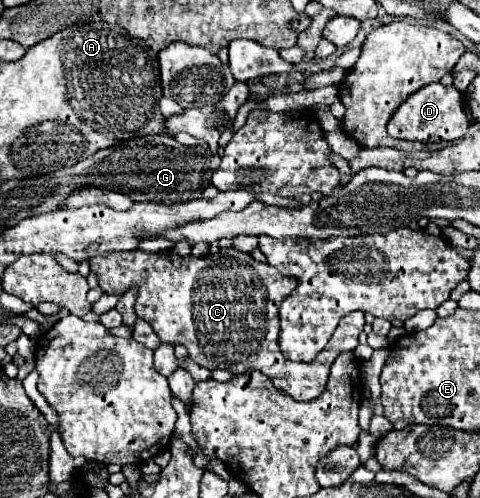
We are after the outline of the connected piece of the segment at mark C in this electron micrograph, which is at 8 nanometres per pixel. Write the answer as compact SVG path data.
M233 247L205 257L181 257L175 251L115 251L93 257L89 265L99 275L99 285L107 293L125 293L137 287L137 315L151 323L161 341L185 345L189 357L197 365L227 369L235 375L259 369L277 389L283 389L295 401L311 401L323 393L333 361L339 353L357 347L357 339L365 325L365 313L353 311L339 321L337 331L312 362L289 361L277 345L279 307L297 287L297 281L281 275L269 263L255 261L249 253Z

